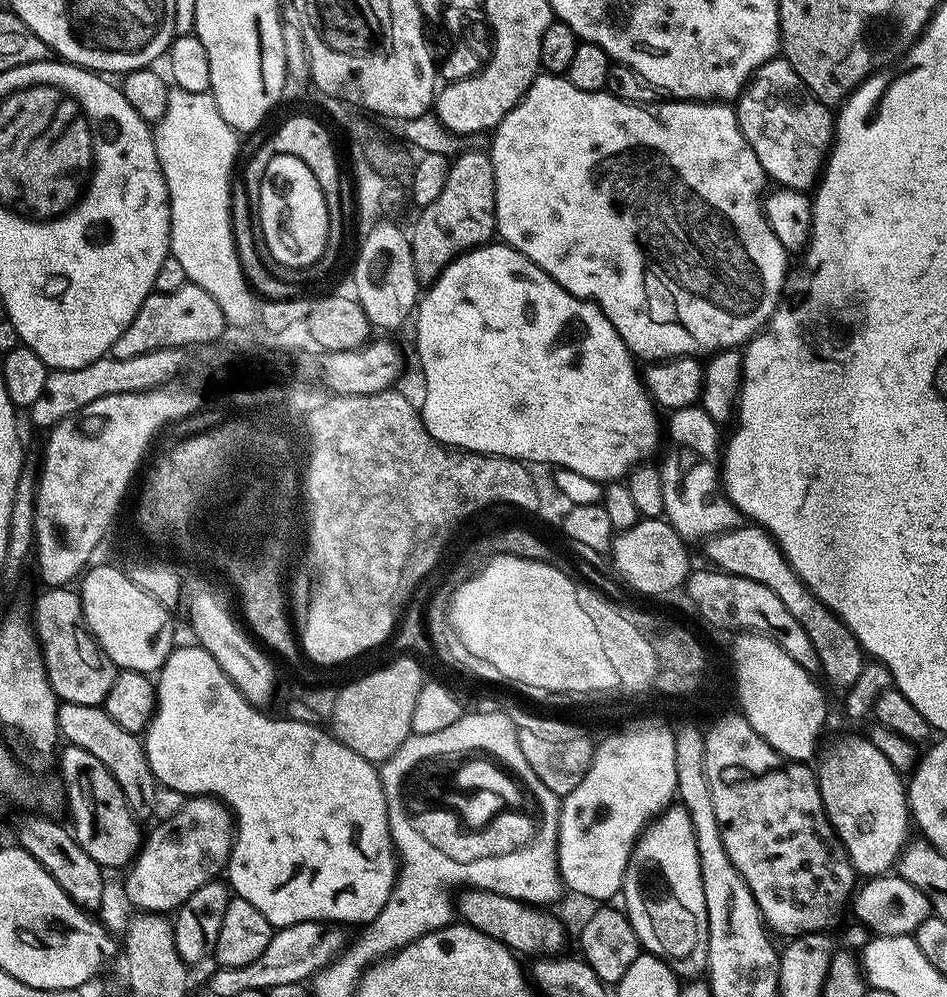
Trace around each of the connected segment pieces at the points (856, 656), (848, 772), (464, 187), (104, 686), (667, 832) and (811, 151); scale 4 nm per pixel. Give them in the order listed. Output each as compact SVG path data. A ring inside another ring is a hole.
M755 526L729 528L717 536L707 537L703 544L704 556L712 563L709 565L713 569L728 572L731 576L762 582L762 586L770 586L770 590L774 590L774 594L782 598L786 610L790 610L790 614L798 618L810 642L814 642L814 650L818 653L820 663L819 671L824 672L825 678L836 688L847 690L854 686L866 663L866 653L860 647L858 638L854 638L849 628L800 581L798 574L794 574L787 558L776 545L776 539L765 528Z
M844 736L841 740L834 741L823 752L824 749L818 756L818 761L820 760L818 779L824 812L828 815L828 821L832 823L836 837L840 839L846 850L852 869L864 878L891 873L897 867L900 853L904 851L910 840L908 790L901 769L895 768L890 758L886 758L886 754L882 754L882 750L878 750L878 746L874 746L871 739L865 737L863 740L860 736Z
M487 151L462 152L448 165L448 177L446 186L442 186L442 194L438 194L430 206L419 209L420 217L410 227L416 279L424 286L438 279L441 270L463 252L479 248L497 235L492 157Z
M45 587L43 591L30 616L40 639L46 674L57 701L78 702L78 706L103 705L106 694L110 694L110 686L114 686L118 671L116 663L101 650L100 643L88 629L82 602L71 587Z
M669 806L644 829L644 833L636 839L634 850L630 854L630 862L626 866L624 887L622 889L622 911L627 916L630 926L634 926L634 934L638 934L640 947L643 951L653 952L662 958L674 970L674 974L681 978L696 978L708 967L708 919L706 918L706 894L702 894L702 874L698 862L698 844L694 842L694 826L690 822L690 814L682 806Z
M777 58L766 62L758 66L734 107L738 126L746 142L750 142L750 150L758 154L765 177L776 180L772 182L779 187L808 192L815 189L828 149L832 147L834 112L815 98L791 100L792 92L788 89L791 84L799 85L800 79L788 60Z

